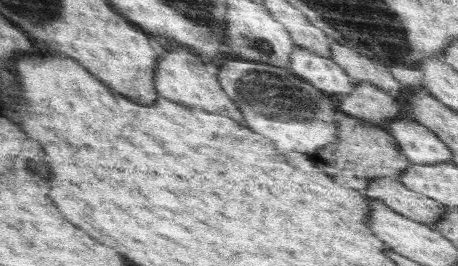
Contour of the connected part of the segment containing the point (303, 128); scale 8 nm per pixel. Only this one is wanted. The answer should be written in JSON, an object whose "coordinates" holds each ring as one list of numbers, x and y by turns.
{"coordinates":[[234,60,234,62,220,64,218,80,220,80,222,90,240,108,248,128,258,132,258,134,262,134,262,136,266,136,266,138,270,138,274,148,282,150,282,154,286,154,286,156,292,154,292,152,317,154,322,147,333,143,337,139,338,108,330,101,328,93,312,86,286,67,246,62,246,60]]}

